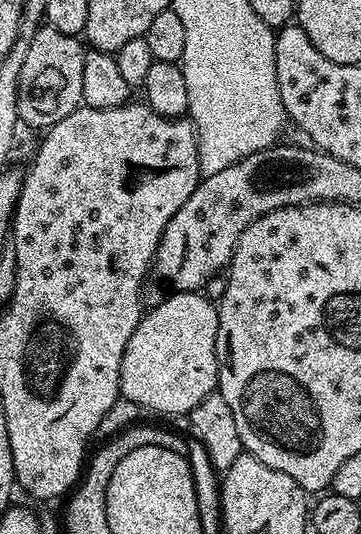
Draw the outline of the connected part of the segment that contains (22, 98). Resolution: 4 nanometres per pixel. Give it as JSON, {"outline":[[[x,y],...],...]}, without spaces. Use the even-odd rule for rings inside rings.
{"outline":[[[48,23],[33,32],[27,47],[27,59],[23,59],[23,71],[19,71],[17,88],[17,116],[22,126],[34,125],[38,131],[44,131],[82,108],[86,52],[86,46],[77,37],[63,35],[63,31],[55,31],[55,27]]]}

